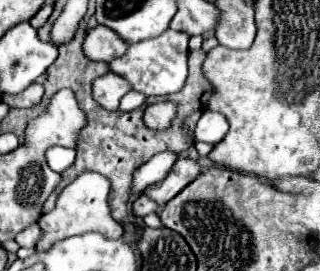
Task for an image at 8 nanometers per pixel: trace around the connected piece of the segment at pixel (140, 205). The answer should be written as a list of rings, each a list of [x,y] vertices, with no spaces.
[[[144,194],[138,196],[134,200],[134,204],[132,204],[132,214],[138,216],[138,218],[142,218],[142,216],[146,216],[150,212],[156,212],[156,210],[158,210],[158,204],[154,200],[150,200],[148,196],[144,196]]]

